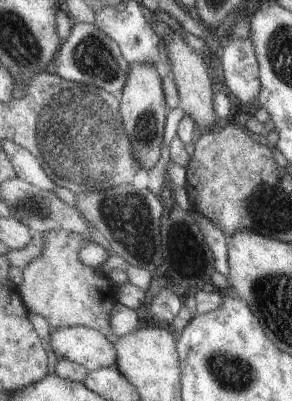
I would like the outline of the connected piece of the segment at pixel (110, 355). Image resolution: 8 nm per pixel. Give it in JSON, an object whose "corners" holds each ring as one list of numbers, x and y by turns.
{"corners":[[81,326,60,327,51,330,50,333,52,348,57,358,67,358,83,365,88,371,110,366,117,359,117,352,114,352,115,346,112,346,110,340,96,329]]}

